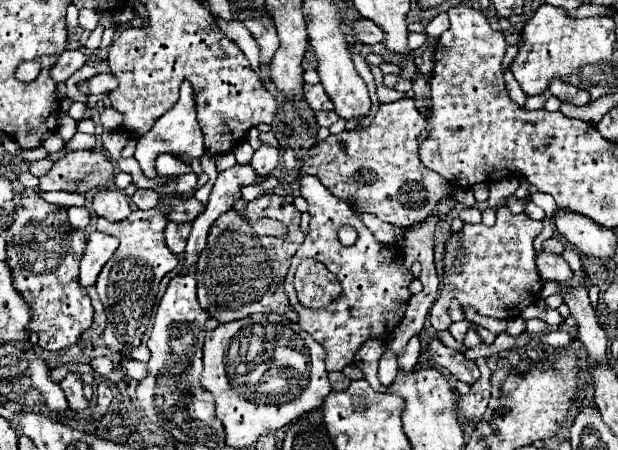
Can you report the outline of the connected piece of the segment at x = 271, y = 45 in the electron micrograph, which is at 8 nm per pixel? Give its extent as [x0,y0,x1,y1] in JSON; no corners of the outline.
[245,17,279,63]

